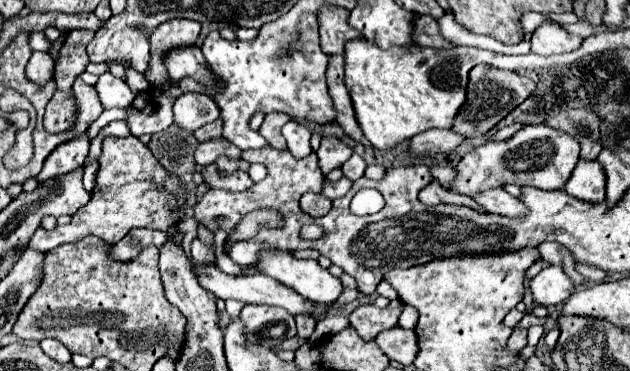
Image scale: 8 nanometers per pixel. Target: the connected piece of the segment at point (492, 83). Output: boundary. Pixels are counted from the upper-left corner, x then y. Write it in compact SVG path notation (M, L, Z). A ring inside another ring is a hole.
M478 64L470 72L468 100L466 100L464 108L460 108L460 116L456 116L456 124L452 130L460 132L466 138L484 136L502 118L506 118L516 106L520 106L534 90L536 90L536 84L526 76L520 76L516 72L504 72L504 70L498 70L488 64Z

